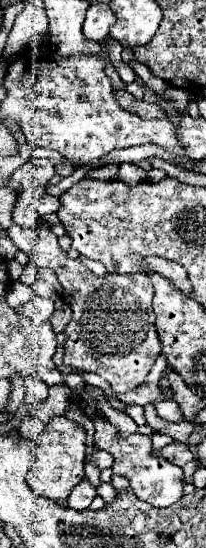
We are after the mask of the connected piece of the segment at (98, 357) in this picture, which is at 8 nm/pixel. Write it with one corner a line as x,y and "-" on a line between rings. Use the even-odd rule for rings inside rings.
42,221
35,228
37,242
30,255
31,261
40,268
54,268
64,294
62,298
72,308
72,320
64,328
66,342
64,342
64,364
82,370
82,372
94,372
102,378
106,378
116,392
130,392
138,388
154,360
160,356
162,344
158,340
158,334
154,330
154,310
152,310
152,298
154,288
146,274
138,274
138,310
134,302
130,300
134,296
134,282
126,284
112,274
106,274
102,278
94,276
80,260
72,260
60,246
58,238
50,232
50,224

